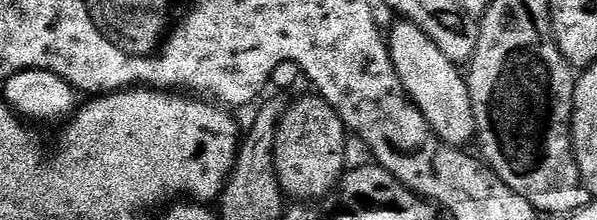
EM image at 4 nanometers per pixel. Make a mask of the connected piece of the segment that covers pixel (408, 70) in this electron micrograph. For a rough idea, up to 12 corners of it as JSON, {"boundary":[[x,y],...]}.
{"boundary":[[396,21],[392,63],[433,133],[477,133],[465,72],[422,29]]}

